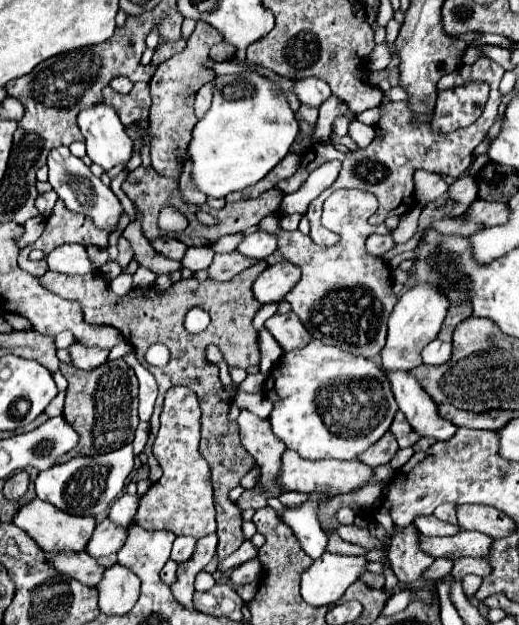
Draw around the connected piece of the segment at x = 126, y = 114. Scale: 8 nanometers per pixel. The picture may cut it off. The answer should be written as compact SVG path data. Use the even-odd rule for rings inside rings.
M137 82L129 94L117 94L113 88L105 88L103 100L117 110L119 120L125 126L149 118L151 94L147 82Z

